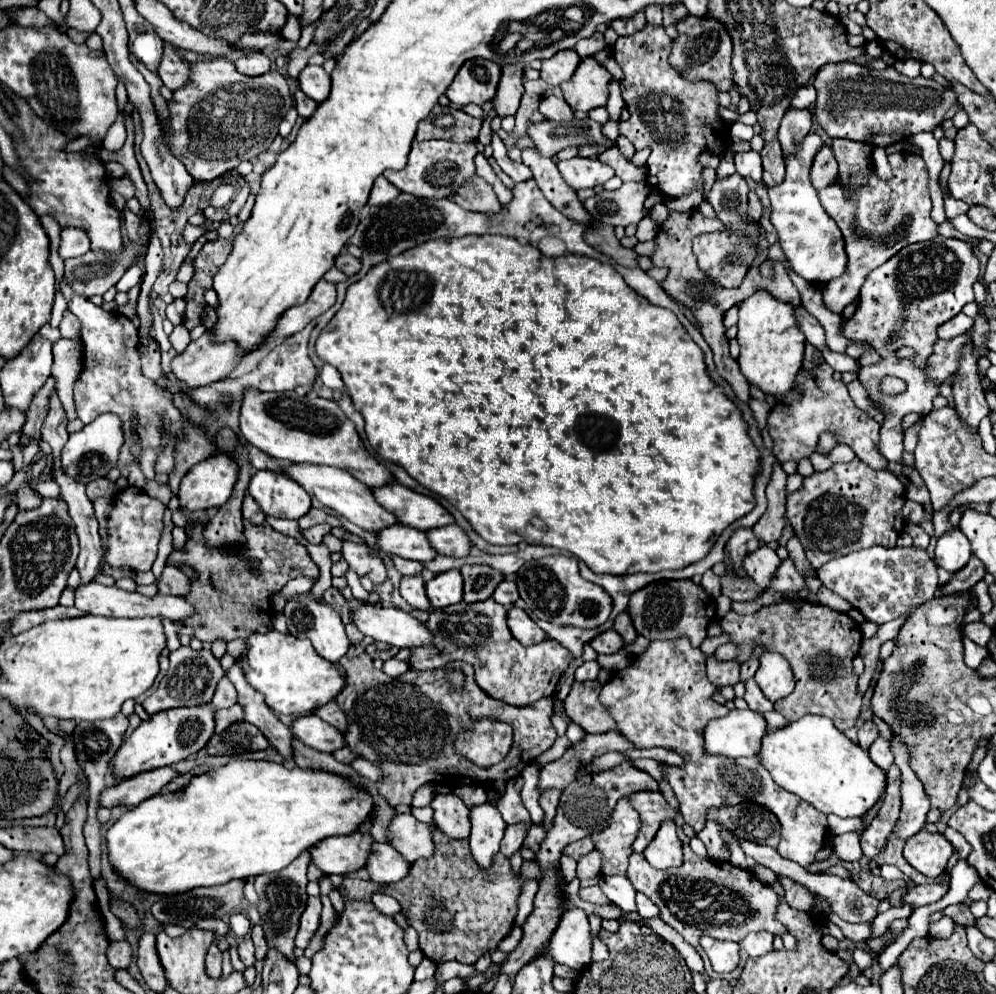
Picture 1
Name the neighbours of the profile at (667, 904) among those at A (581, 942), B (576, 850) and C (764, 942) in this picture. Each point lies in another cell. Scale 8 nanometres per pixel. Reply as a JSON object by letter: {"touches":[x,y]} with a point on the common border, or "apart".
{"A":"apart","B":"apart","C":{"touches":[757,931]}}

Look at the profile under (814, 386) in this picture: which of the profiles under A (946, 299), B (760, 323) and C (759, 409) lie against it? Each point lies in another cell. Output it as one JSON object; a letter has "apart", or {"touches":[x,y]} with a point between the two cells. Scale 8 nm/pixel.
{"A":{"touches":[878,445]},"B":{"touches":[795,377]},"C":{"touches":[768,416]}}

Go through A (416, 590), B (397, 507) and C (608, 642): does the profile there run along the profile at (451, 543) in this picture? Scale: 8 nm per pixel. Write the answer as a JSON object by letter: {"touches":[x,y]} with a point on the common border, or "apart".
{"A":"apart","B":{"touches":[438,526]},"C":"apart"}

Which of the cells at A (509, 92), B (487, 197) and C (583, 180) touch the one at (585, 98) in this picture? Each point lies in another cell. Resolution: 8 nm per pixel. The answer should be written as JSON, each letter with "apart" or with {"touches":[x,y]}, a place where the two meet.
{"A":"apart","B":"apart","C":"apart"}

